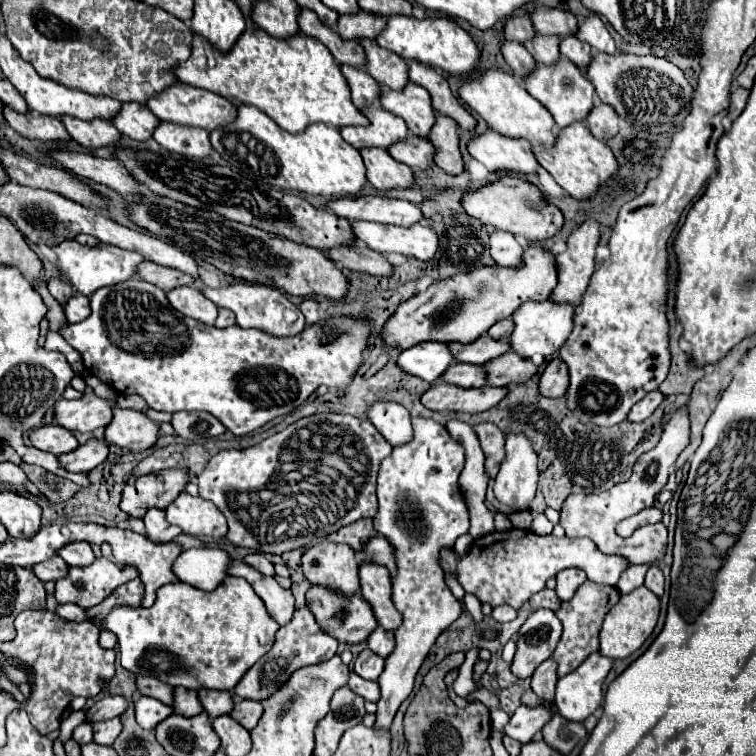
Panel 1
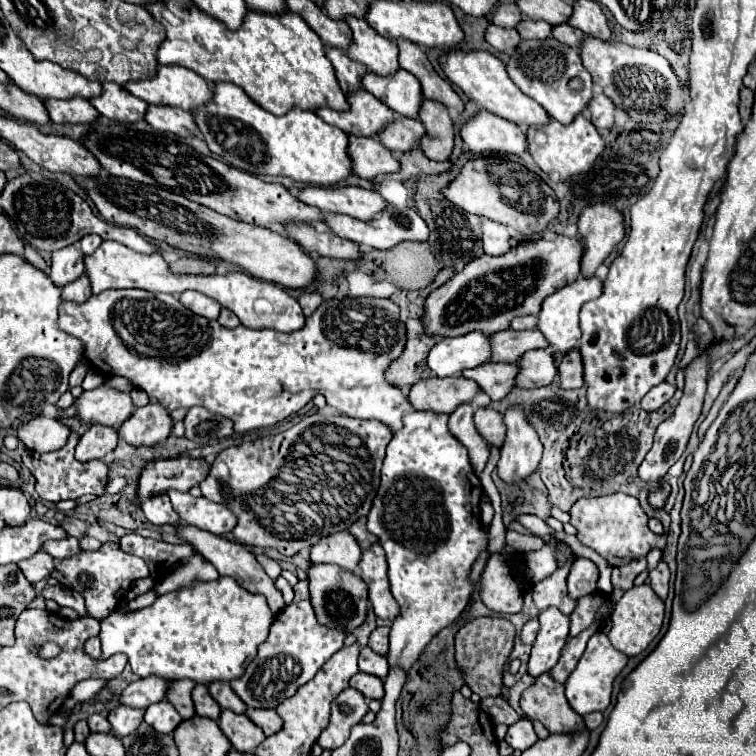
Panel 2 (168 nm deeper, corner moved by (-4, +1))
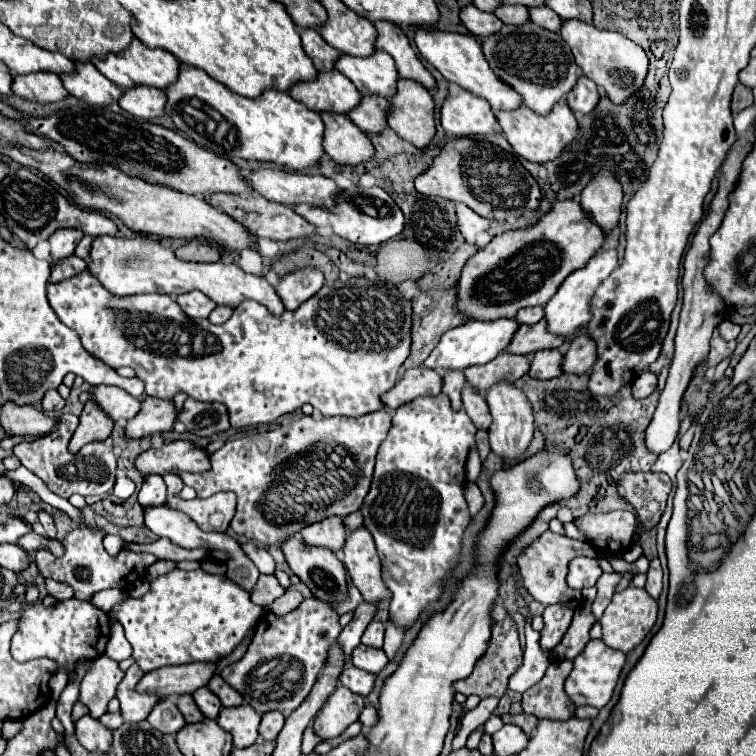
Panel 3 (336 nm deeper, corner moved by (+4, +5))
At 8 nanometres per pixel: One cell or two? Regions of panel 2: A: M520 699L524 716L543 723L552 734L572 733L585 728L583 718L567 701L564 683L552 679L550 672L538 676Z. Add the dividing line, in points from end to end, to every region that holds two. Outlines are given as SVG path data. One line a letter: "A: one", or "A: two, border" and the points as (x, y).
A: one

